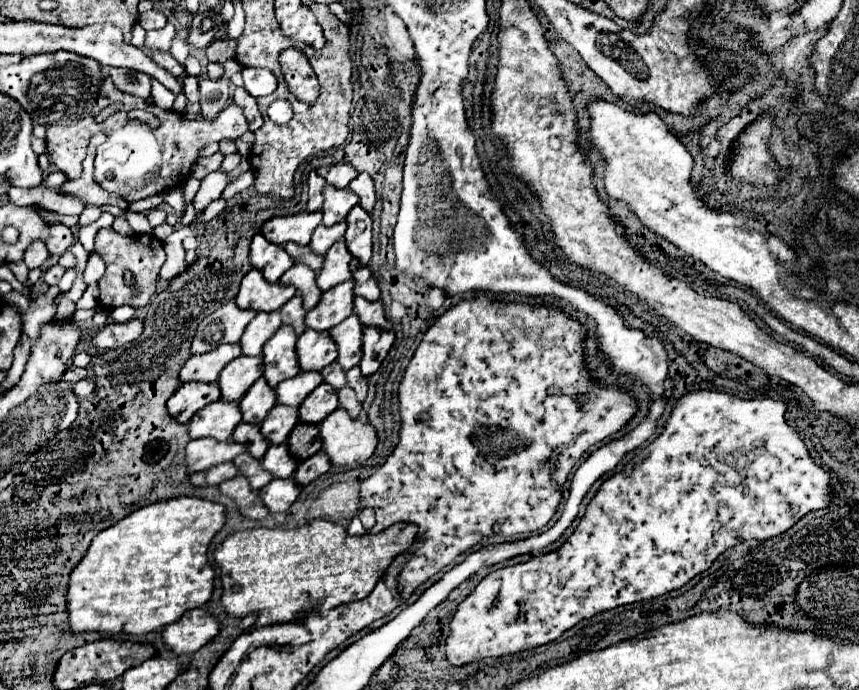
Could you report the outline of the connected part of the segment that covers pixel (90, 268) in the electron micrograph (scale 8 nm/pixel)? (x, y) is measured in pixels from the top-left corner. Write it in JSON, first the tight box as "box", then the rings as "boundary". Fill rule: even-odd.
{"box":[84,253,106,285],"boundary":[[[92,253],[90,259],[88,259],[88,265],[84,269],[84,281],[86,281],[86,285],[96,283],[100,279],[100,275],[104,273],[104,269],[106,269],[106,265],[100,261],[100,257],[96,253]]]}

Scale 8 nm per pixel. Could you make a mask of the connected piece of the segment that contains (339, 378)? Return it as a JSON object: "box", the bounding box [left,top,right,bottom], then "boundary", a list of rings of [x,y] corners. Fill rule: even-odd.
{"box":[320,363,346,389],"boundary":[[[332,363],[332,365],[324,367],[324,369],[320,371],[320,375],[322,375],[324,383],[332,385],[334,389],[340,389],[340,387],[344,387],[344,385],[346,385],[346,375],[344,375],[344,371],[340,369],[340,365],[338,365],[338,363]]]}

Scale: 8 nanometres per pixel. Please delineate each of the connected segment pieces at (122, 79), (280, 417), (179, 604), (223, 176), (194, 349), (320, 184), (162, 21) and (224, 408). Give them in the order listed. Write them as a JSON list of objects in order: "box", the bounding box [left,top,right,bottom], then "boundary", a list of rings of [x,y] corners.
[{"box":[108,67,150,97],"boundary":[[[110,67],[108,75],[112,77],[114,85],[130,95],[136,97],[150,97],[150,77],[142,71],[132,71],[132,69],[118,69],[118,67]]]},{"box":[260,405,298,445],"boundary":[[[274,405],[268,417],[262,421],[260,433],[268,443],[280,445],[286,441],[286,435],[294,429],[296,423],[298,423],[298,409]]]},{"box":[66,497,224,635],"boundary":[[[176,497],[146,505],[100,531],[68,579],[66,613],[72,635],[92,631],[108,635],[146,635],[178,621],[184,611],[202,607],[214,589],[214,571],[208,565],[206,549],[224,525],[224,511],[222,505],[210,501]]]},{"box":[194,169,228,215],"boundary":[[[216,169],[212,173],[208,173],[202,181],[200,181],[200,189],[194,197],[194,207],[196,207],[196,215],[214,199],[220,199],[224,187],[228,183],[228,173],[222,169]]]},{"box":[190,301,256,355],"boundary":[[[234,301],[222,305],[198,323],[196,333],[192,337],[190,355],[208,353],[224,343],[238,343],[242,331],[254,317],[256,311],[242,311],[236,307]]]},{"box":[308,171,326,197],"boundary":[[[310,171],[310,175],[308,175],[308,195],[314,197],[316,193],[320,193],[324,189],[324,185],[326,185],[326,181],[320,175],[316,175],[316,171]]]},{"box":[138,9,168,31],"boundary":[[[152,9],[139,15],[138,22],[146,31],[149,31],[163,28],[167,24],[168,19],[161,12]]]},{"box":[188,401,242,441],"boundary":[[[214,401],[200,409],[190,421],[188,421],[188,437],[190,439],[202,439],[212,437],[216,441],[228,441],[230,431],[242,421],[242,415],[238,415],[238,403],[222,403]]]}]

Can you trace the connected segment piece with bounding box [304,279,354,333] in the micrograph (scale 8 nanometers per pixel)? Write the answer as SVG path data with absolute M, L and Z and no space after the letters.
M350 279L342 285L336 285L330 291L324 291L320 295L318 305L306 313L304 317L306 327L320 333L342 323L352 313L352 299L354 299L352 287L354 287L354 281Z

